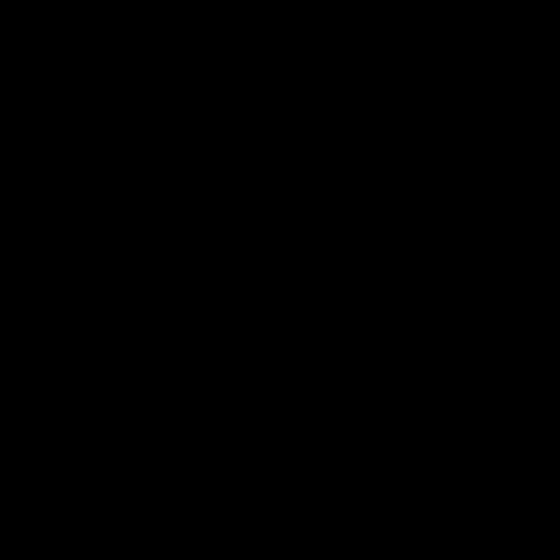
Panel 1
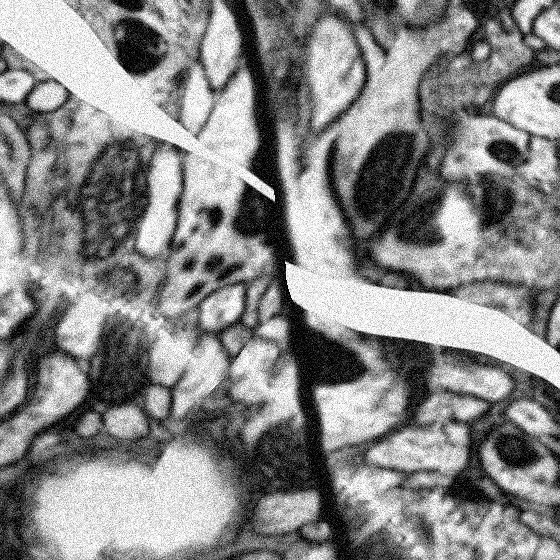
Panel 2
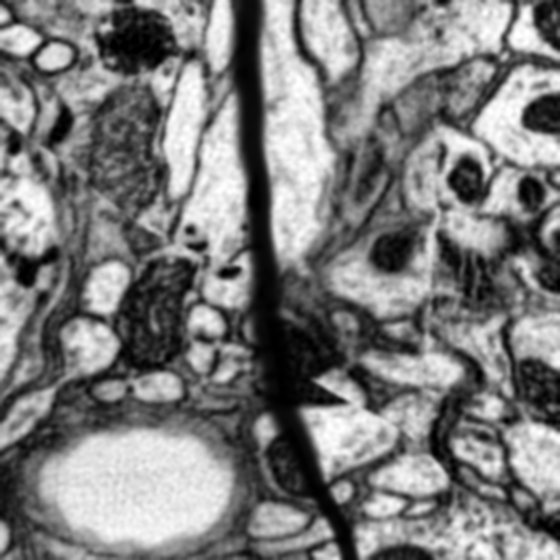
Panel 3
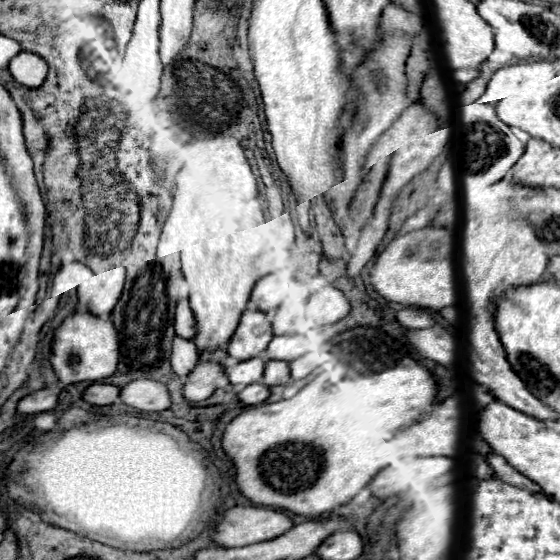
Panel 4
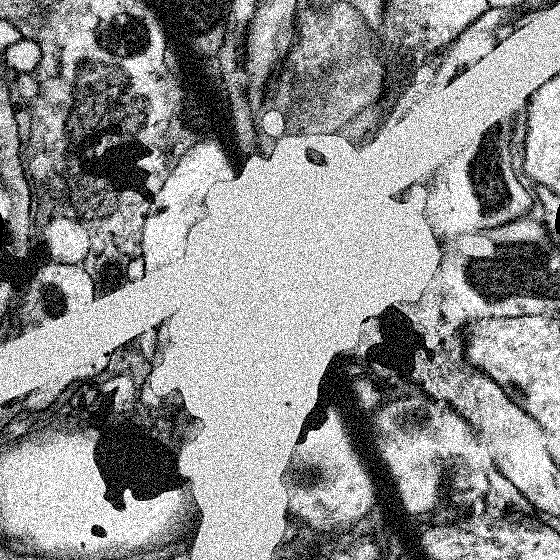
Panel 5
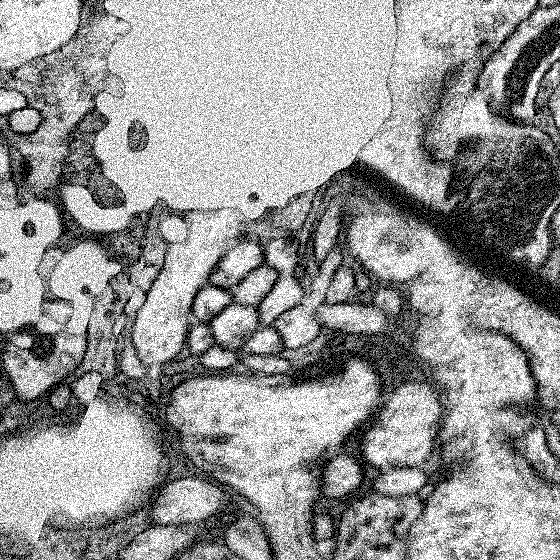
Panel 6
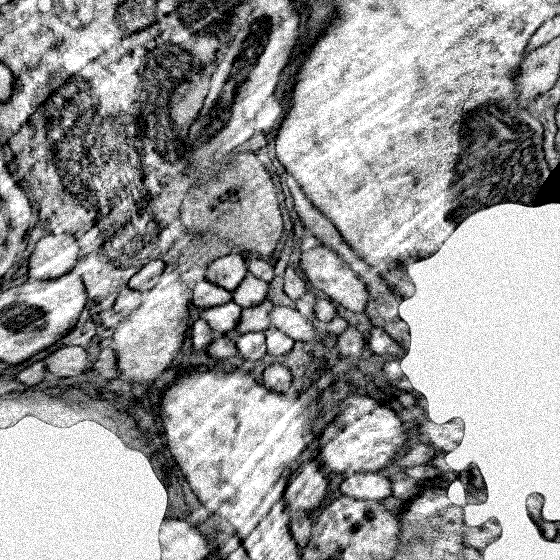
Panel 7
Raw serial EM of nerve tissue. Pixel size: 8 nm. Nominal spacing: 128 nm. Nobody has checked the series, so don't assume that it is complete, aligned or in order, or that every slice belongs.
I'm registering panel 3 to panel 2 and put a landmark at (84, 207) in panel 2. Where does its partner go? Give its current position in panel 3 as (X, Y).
(105, 169)

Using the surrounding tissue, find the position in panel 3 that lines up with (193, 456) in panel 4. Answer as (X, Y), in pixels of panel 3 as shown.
(201, 449)

